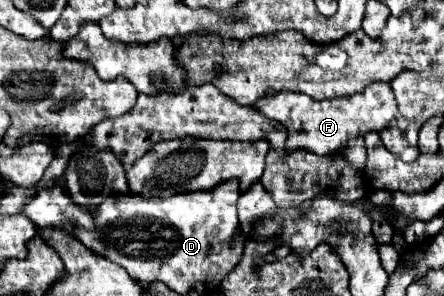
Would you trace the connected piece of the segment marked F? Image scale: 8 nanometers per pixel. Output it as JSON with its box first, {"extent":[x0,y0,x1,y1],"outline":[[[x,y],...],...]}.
{"extent":[256,86,394,154],"outline":[[[374,86],[352,96],[342,96],[322,102],[300,92],[278,92],[278,96],[258,100],[256,108],[268,118],[274,118],[288,128],[288,140],[286,140],[288,152],[304,148],[314,154],[334,154],[340,152],[340,148],[346,148],[346,142],[352,140],[354,136],[362,136],[370,130],[382,132],[384,126],[394,120],[390,90]]]}

